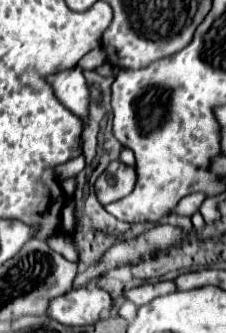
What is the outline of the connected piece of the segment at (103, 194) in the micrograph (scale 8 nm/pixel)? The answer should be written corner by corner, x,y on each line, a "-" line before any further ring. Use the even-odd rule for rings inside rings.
115,161
107,167
107,171
97,179
95,183
95,191
97,197
103,205
119,201
123,197
127,197
137,181
137,173
133,167
123,165
121,161

